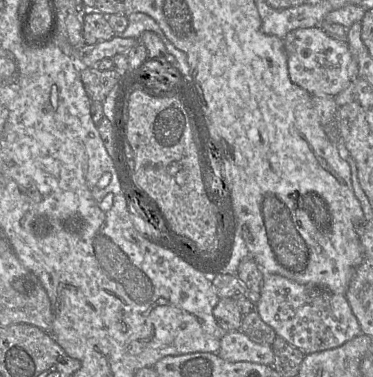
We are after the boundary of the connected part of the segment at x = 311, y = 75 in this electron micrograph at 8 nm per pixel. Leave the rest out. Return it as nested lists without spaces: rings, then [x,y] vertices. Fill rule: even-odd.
[[[311,27],[289,32],[283,38],[283,44],[290,80],[311,95],[328,95],[335,98],[350,83],[352,54],[347,42],[333,39],[320,27]]]

